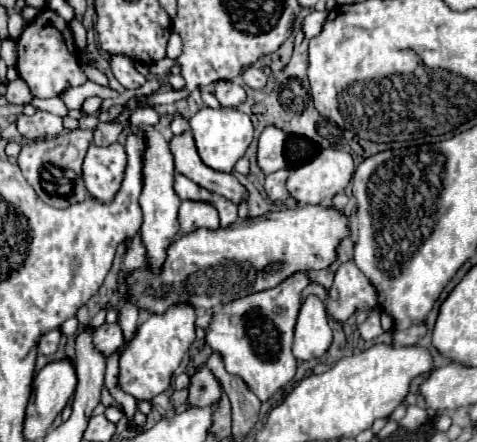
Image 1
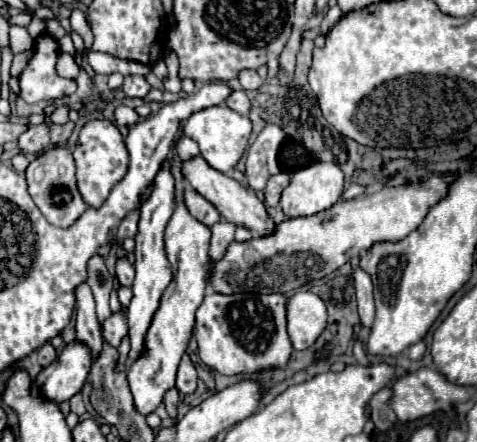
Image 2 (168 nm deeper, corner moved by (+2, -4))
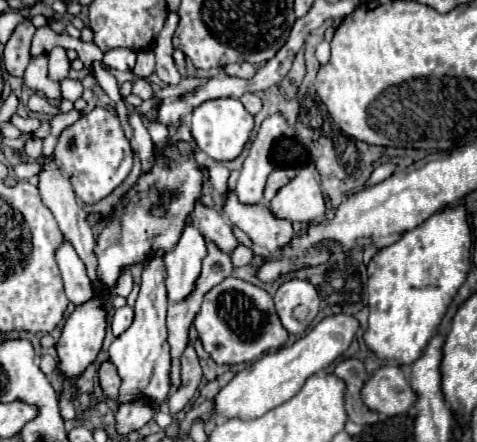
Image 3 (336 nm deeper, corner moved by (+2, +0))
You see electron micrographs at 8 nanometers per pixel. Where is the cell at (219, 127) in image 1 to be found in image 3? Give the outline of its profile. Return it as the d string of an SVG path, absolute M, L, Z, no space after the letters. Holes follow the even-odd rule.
M218 98L218 100L202 102L200 106L196 106L192 110L190 128L192 128L192 136L198 144L198 148L202 152L206 152L214 160L226 162L226 160L234 160L236 156L240 156L240 152L242 152L244 144L248 142L250 132L254 128L254 116L248 114L248 110L242 106L242 102L238 98Z

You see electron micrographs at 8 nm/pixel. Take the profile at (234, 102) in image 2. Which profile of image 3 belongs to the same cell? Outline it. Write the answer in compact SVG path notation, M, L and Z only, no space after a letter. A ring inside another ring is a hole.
M244 94L242 98L240 98L240 102L244 104L244 108L250 112L250 114L258 114L260 112L260 108L262 108L262 102L260 102L260 98L256 96L256 94Z

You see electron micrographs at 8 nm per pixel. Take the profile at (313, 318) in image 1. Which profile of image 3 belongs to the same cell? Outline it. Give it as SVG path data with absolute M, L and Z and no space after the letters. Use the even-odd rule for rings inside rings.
M292 278L276 290L274 306L282 326L290 334L302 334L318 314L320 296L308 280Z

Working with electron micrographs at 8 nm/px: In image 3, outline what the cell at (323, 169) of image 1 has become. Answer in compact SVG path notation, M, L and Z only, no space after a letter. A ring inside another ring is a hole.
M302 168L296 178L292 178L284 188L278 190L268 208L272 210L272 214L276 214L276 218L290 222L310 224L322 220L326 202L318 174Z

